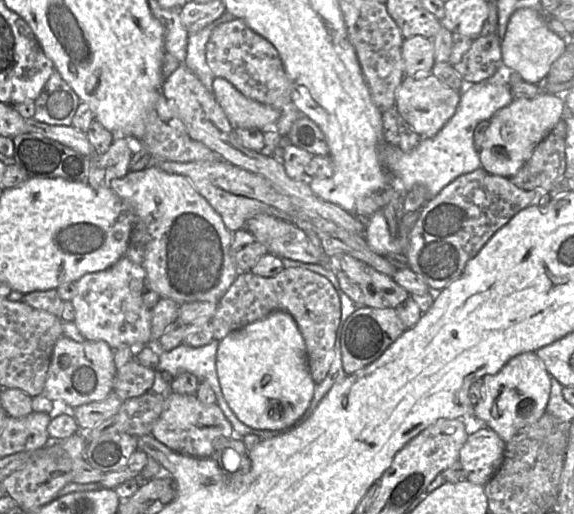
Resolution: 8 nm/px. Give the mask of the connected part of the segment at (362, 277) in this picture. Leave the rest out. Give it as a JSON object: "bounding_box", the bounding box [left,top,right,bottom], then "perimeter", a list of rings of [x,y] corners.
{"bounding_box":[329,254,410,308],"perimeter":[[[347,254],[329,260],[335,270],[341,270],[362,291],[362,306],[369,308],[396,308],[410,294],[391,277],[378,272],[369,264]]]}

